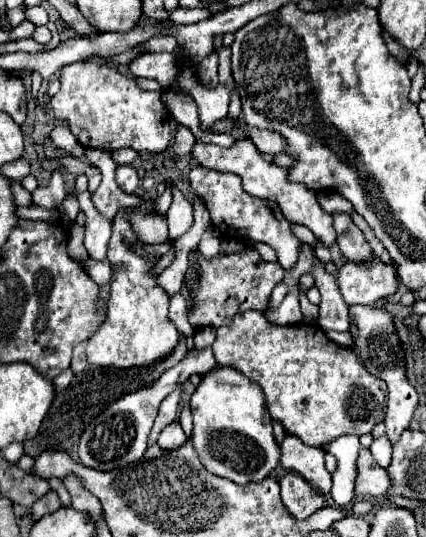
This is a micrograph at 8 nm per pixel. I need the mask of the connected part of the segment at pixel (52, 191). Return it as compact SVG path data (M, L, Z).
M55 170L46 186L38 186L32 192L32 200L38 206L52 209L57 208L67 195L68 190L60 170Z

